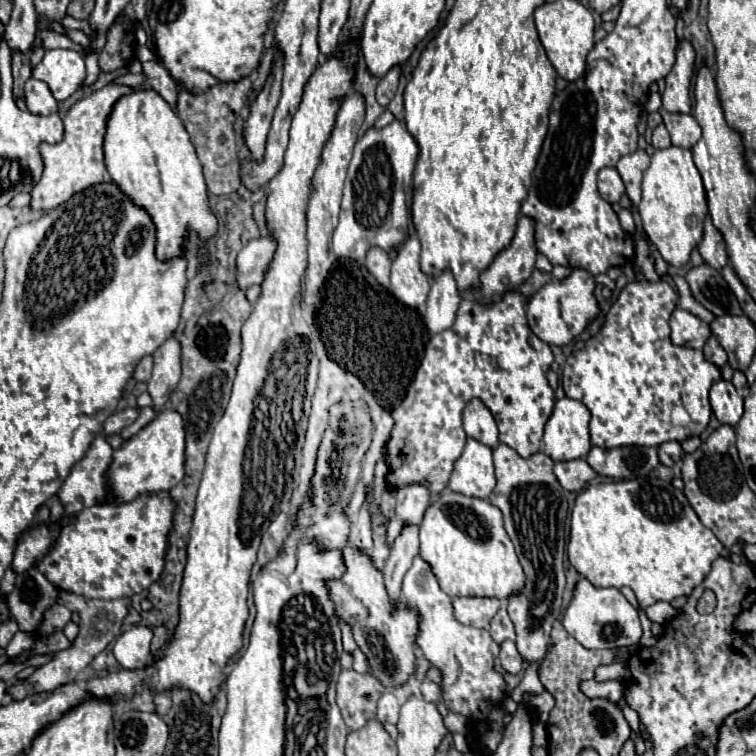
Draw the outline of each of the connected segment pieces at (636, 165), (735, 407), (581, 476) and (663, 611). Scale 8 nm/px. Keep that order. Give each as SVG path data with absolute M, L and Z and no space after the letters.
M637 149L635 153L631 153L627 157L621 157L615 167L625 183L625 191L629 195L633 207L637 207L641 201L641 179L643 179L643 173L647 167L649 167L649 155L641 149Z
M717 381L709 391L709 401L713 407L713 415L723 425L737 427L739 419L743 417L743 397L735 391L733 383L729 381Z
M585 459L555 463L553 471L565 491L581 491L591 479L597 477L597 473L587 465Z
M657 601L649 607L645 607L645 613L653 623L659 623L659 625L667 625L677 615L675 609L671 607L671 603L667 603L667 601Z

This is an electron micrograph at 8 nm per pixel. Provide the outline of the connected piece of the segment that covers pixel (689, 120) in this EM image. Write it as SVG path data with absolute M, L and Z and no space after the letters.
M660 109L663 123L671 135L671 143L683 149L691 149L701 139L701 127L693 115L668 113Z

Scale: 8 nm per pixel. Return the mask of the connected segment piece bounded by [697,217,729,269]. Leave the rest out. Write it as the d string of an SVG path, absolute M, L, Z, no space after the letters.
M709 217L705 221L703 239L701 239L701 243L699 243L697 249L699 249L701 257L705 259L705 263L711 265L713 269L723 269L729 263L727 251L725 251L725 241L723 241L721 233L713 227L713 223L709 221Z

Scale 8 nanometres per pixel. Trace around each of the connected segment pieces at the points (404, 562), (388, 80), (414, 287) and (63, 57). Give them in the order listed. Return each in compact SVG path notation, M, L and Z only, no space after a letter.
M405 525L391 547L391 555L383 567L385 587L393 601L401 595L401 581L407 569L413 563L413 557L419 553L419 525Z
M395 65L395 67L379 81L379 85L377 85L377 101L379 101L381 105L387 105L387 103L393 99L395 91L397 91L397 85L399 85L399 75L401 75L401 67Z
M411 235L399 247L391 265L391 293L411 309L425 303L431 281L431 277L425 275L419 267L419 255L421 243L415 235Z
M51 49L33 69L33 77L45 81L57 101L65 101L83 85L85 61L73 49Z

